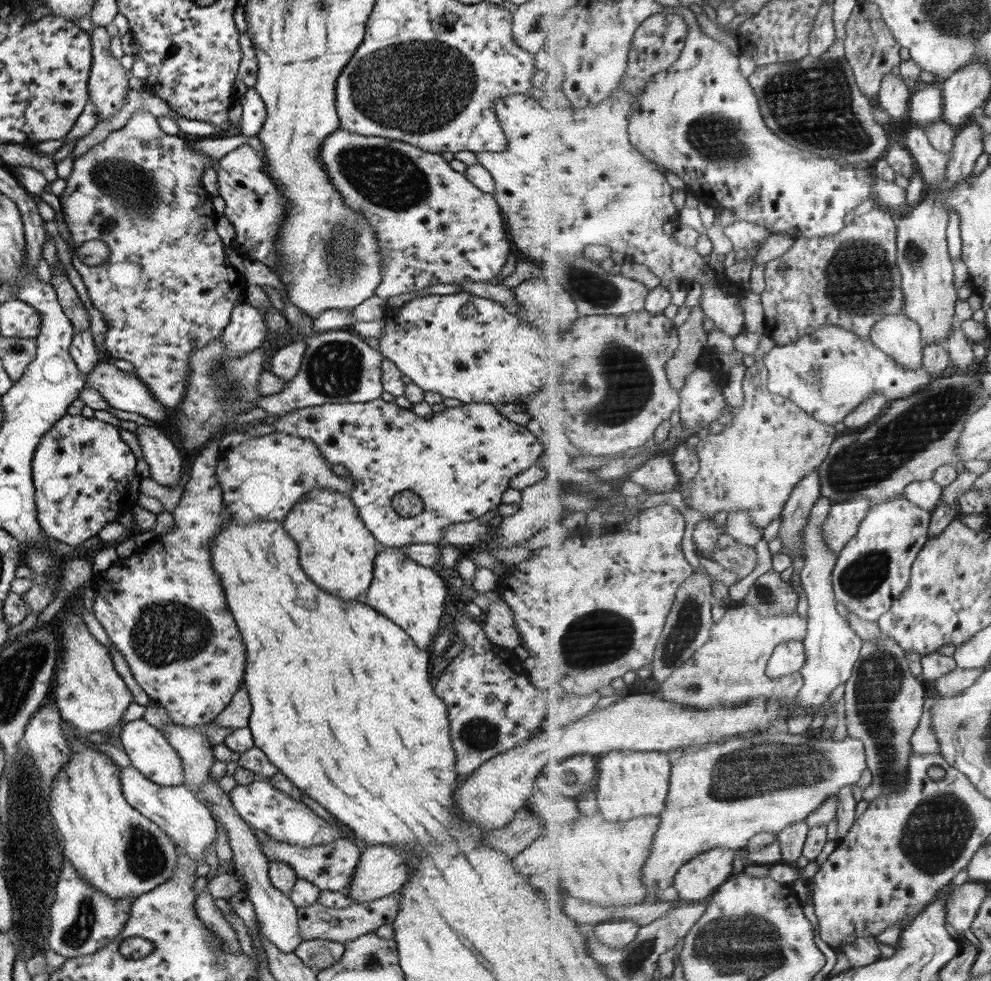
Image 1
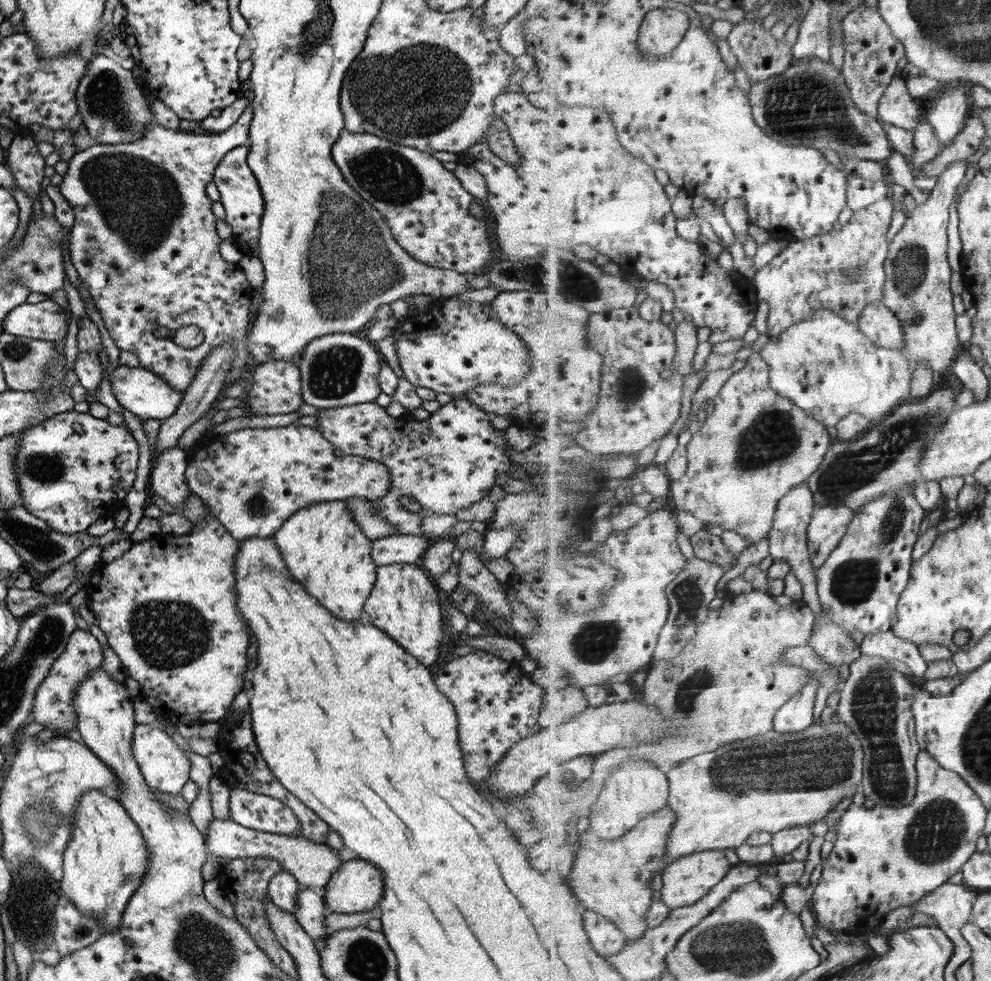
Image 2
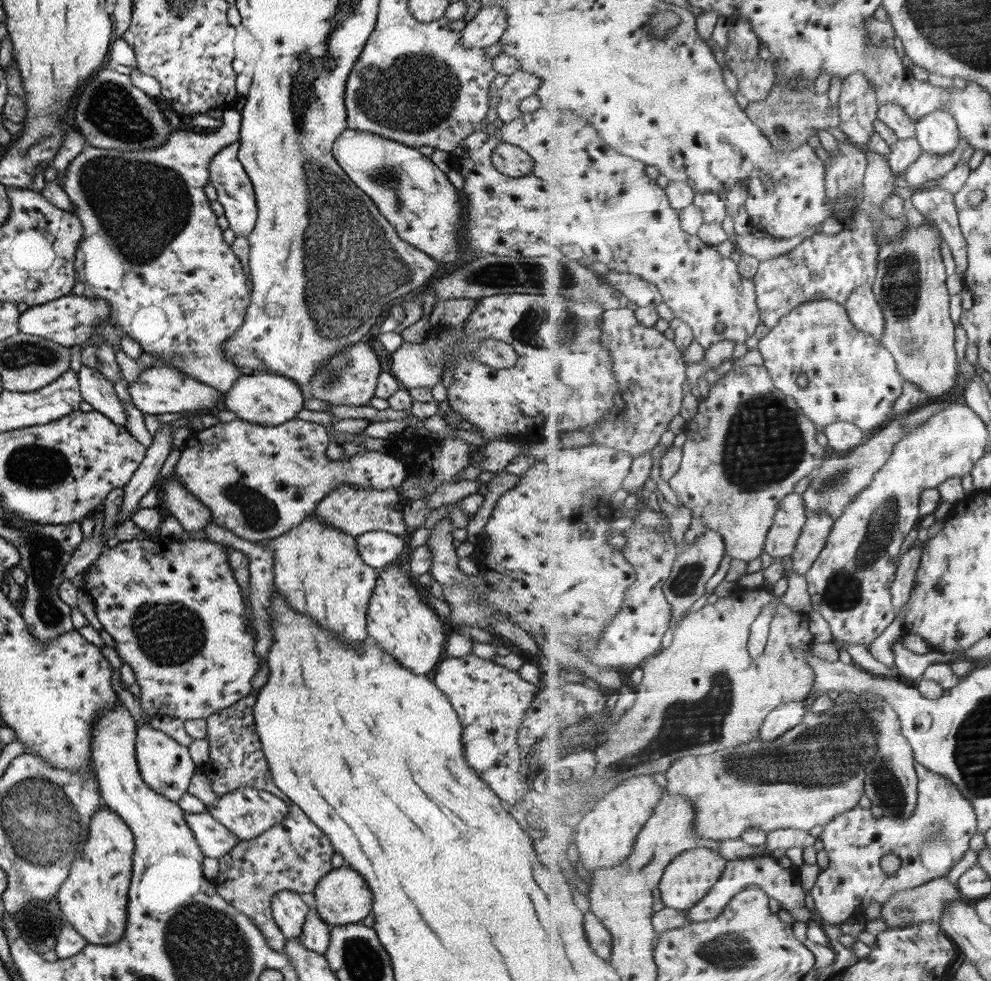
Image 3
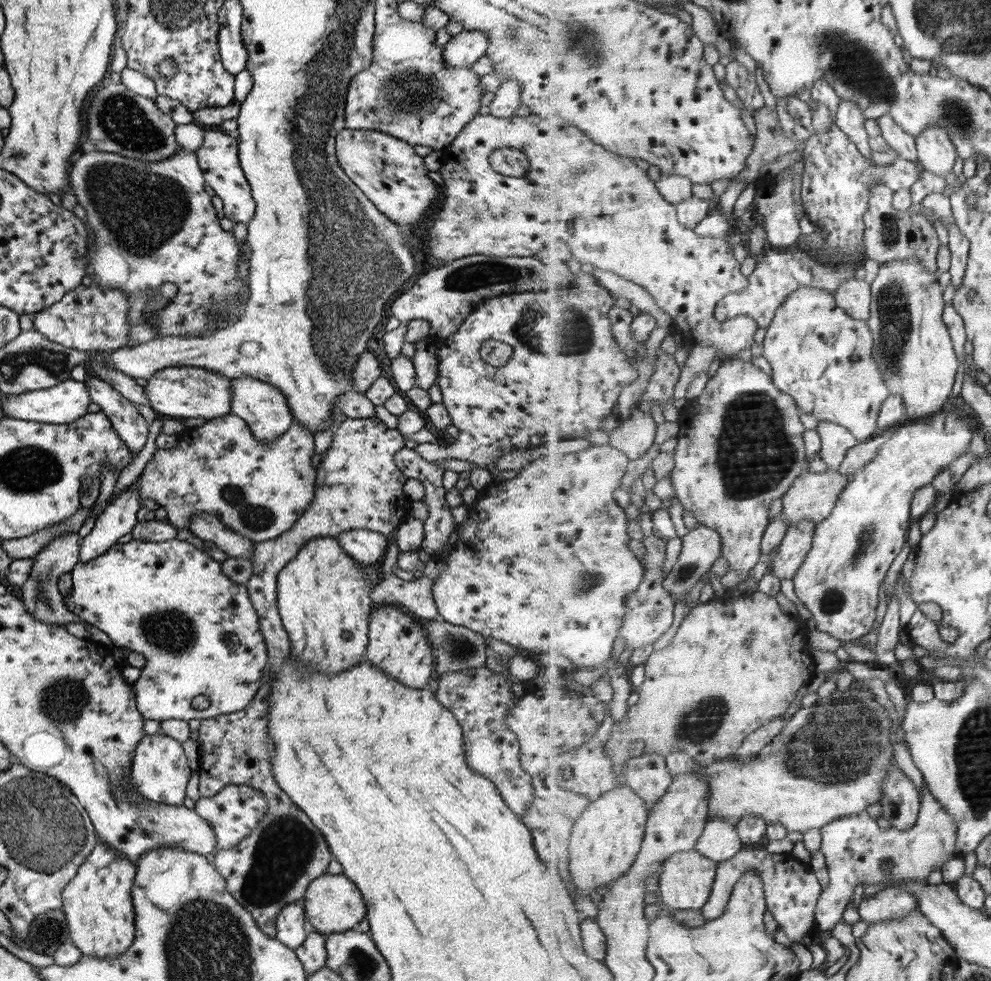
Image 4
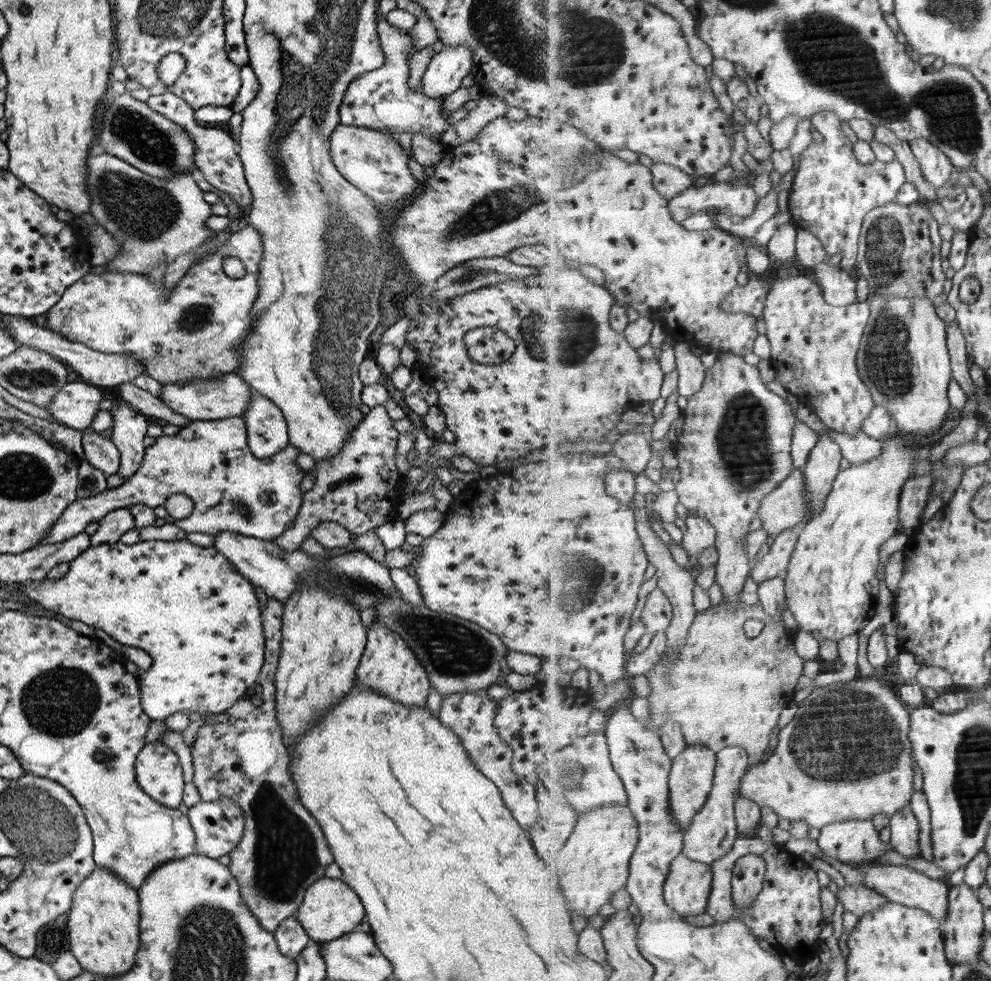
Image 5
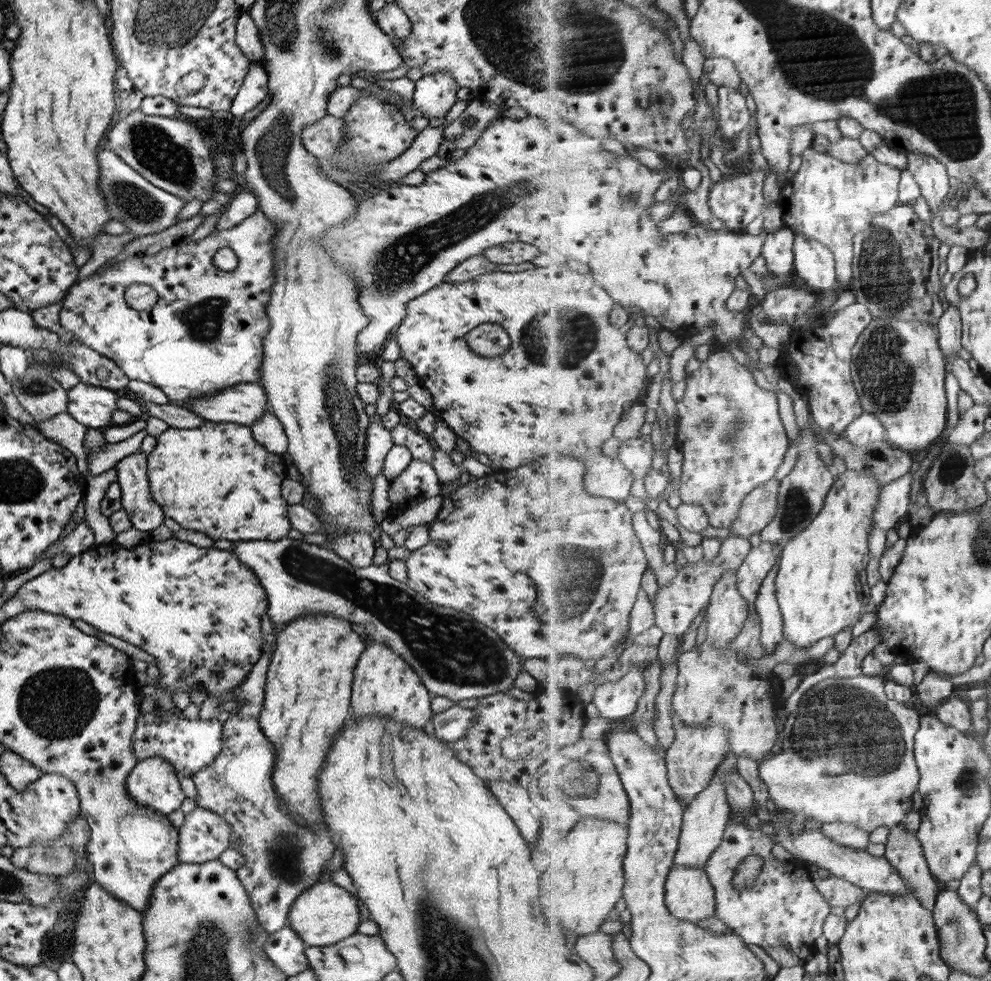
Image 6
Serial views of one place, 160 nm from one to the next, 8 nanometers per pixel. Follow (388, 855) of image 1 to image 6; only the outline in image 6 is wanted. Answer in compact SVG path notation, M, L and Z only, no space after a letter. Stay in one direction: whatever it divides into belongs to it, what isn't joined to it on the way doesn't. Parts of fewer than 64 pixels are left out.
M331 881L316 882L301 892L289 907L286 924L309 946L329 946L357 932L360 924L357 902L347 890Z

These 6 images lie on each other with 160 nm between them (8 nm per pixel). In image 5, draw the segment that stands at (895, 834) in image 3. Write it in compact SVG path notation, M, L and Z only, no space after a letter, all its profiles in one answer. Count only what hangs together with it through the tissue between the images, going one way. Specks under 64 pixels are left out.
M871 820L843 821L824 826L816 843L822 852L847 865L851 865L851 863L871 863L885 852L892 850L891 842L883 842L881 834L873 826Z

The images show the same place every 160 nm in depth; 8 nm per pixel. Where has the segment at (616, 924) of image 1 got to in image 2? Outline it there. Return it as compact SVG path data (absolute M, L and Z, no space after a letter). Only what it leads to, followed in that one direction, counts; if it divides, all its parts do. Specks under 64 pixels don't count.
M585 910L584 926L593 947L600 955L609 958L619 954L627 943L623 930L614 922L594 911Z

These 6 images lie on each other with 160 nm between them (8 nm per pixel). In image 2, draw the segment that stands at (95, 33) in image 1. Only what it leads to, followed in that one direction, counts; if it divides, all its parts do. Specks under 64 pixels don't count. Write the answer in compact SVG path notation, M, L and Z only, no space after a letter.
M108 53L97 54L89 62L74 96L84 127L97 144L133 142L143 136L149 123L155 123L138 80Z

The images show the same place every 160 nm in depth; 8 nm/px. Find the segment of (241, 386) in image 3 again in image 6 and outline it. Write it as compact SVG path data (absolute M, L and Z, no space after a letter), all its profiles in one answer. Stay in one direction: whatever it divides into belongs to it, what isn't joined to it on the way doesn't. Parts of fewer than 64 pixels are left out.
M269 412L250 427L251 436L259 446L270 454L281 456L287 450L286 434L282 430L279 420Z

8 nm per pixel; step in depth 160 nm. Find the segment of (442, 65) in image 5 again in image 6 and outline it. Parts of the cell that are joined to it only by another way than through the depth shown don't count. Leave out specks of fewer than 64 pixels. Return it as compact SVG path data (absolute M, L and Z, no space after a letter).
M437 71L430 75L421 75L414 82L412 109L419 109L422 117L445 116L451 105L457 101L455 92L459 87L451 73Z

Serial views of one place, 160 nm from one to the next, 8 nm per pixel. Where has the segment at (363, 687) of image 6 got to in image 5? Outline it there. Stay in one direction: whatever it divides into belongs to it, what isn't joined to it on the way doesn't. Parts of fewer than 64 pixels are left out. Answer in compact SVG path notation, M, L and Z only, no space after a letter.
M377 622L373 628L366 631L366 643L355 674L355 682L379 691L392 701L403 703L405 706L425 705L431 687L427 673L423 672L423 666L412 654L407 643L387 626Z

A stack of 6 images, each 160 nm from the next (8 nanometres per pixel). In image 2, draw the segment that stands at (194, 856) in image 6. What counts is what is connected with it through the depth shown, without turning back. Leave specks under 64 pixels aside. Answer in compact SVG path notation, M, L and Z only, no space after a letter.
M230 789L229 820L248 829L295 836L300 828L293 811L280 800L248 790Z

